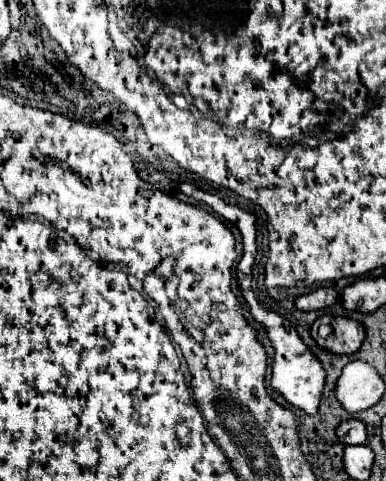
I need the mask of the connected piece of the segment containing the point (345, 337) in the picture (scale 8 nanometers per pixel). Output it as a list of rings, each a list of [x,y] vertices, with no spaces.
[[[337,315],[337,317],[329,317],[327,323],[333,325],[335,333],[323,341],[325,349],[333,353],[355,353],[359,349],[365,337],[365,329],[359,321]]]

